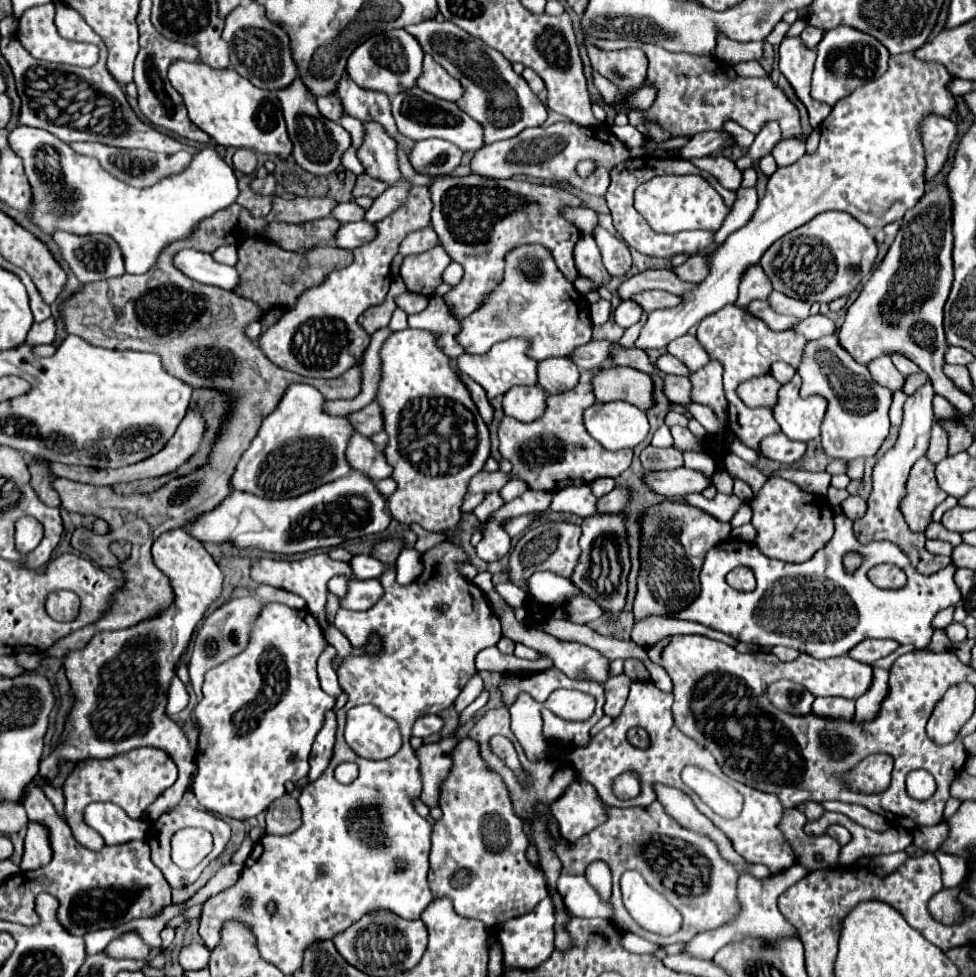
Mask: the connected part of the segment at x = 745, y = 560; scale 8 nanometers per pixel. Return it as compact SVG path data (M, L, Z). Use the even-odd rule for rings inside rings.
M832 505L832 511L836 527L832 541L804 563L784 563L770 559L762 555L754 543L732 537L718 543L704 559L700 571L702 591L696 601L692 601L688 609L680 609L680 613L668 613L668 617L702 623L706 627L728 633L742 643L754 643L760 647L786 645L816 659L846 655L852 647L868 637L894 639L902 645L924 649L934 633L934 615L960 601L960 589L954 583L956 567L950 563L938 573L922 575L890 541L860 545L854 537L852 521L844 517L838 505ZM846 553L858 553L864 559L862 565L852 573L846 571L842 561ZM882 561L898 565L906 573L908 583L900 589L880 589L872 585L866 577L866 571ZM736 565L752 567L758 581L754 591L742 593L726 583L728 571Z

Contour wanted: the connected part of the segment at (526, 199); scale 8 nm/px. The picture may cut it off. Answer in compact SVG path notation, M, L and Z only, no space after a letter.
M476 173L466 177L436 175L428 185L432 193L432 227L448 251L452 261L464 267L462 281L452 287L442 299L448 311L462 319L470 315L478 305L482 295L490 293L504 275L504 255L516 245L542 243L550 249L558 269L568 281L574 281L578 271L574 267L574 245L580 239L580 231L564 221L558 213L562 205L582 207L582 201L572 193L558 187L534 185L522 179L488 179Z

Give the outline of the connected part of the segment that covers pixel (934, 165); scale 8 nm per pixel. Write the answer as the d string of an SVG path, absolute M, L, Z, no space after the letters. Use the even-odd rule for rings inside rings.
M928 115L920 123L920 133L922 133L922 145L926 149L926 161L928 161L926 179L930 181L948 159L950 143L956 137L956 125L946 117Z

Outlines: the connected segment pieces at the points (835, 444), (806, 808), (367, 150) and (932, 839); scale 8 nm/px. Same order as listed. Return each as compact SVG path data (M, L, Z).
M836 335L820 337L804 349L804 357L798 365L798 375L802 377L800 395L822 395L828 399L828 411L822 423L822 449L834 459L860 459L874 457L884 439L888 437L890 419L888 409L892 403L892 391L878 385L868 369L854 361L854 357L838 341Z
M810 801L810 803L804 803L804 805L800 805L798 809L800 809L800 811L802 811L802 813L804 813L804 815L806 815L810 821L812 821L812 819L818 819L818 817L820 817L820 813L824 813L822 805L818 805L818 803L812 803L812 801Z
M364 123L364 127L366 139L358 153L360 163L364 165L368 175L378 177L378 181L384 181L388 187L396 185L402 177L398 167L396 143L384 133L378 123Z
M940 823L936 827L922 827L914 831L914 845L920 847L922 851L934 853L938 849L938 845L946 839L948 835L948 825Z

